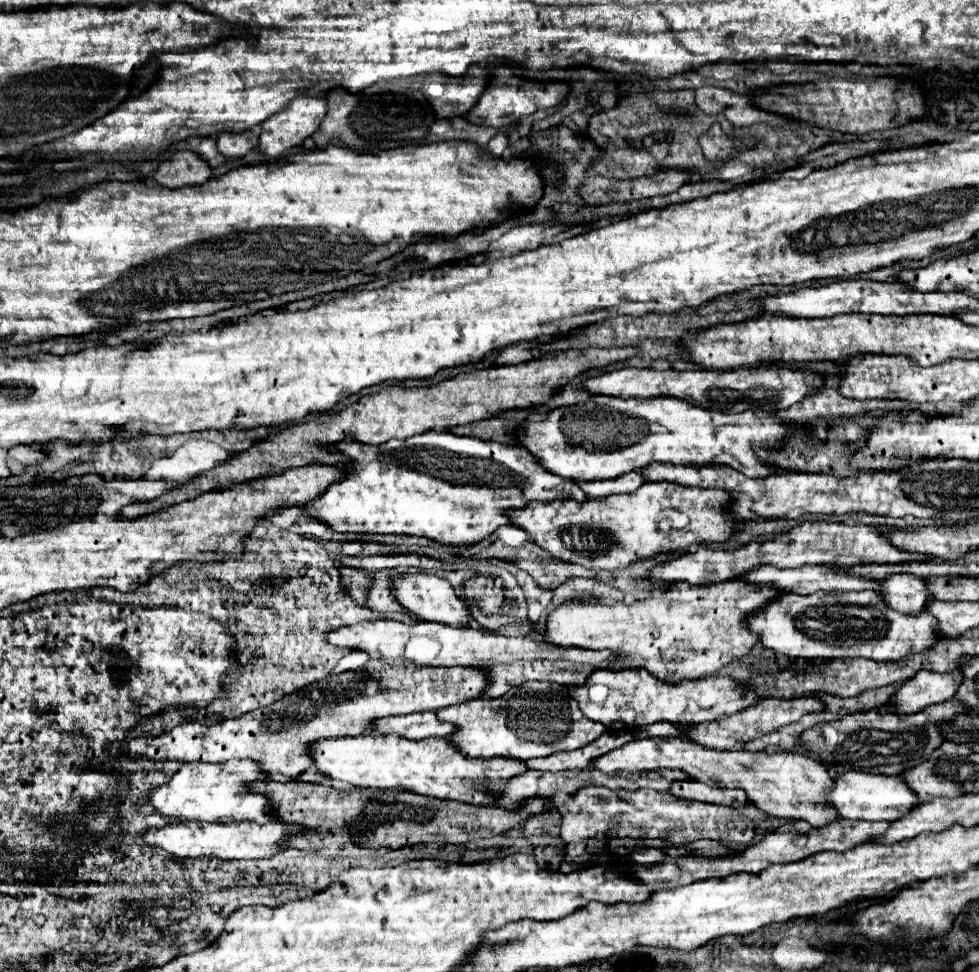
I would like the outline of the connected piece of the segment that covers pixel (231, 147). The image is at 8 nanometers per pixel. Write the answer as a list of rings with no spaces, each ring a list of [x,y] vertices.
[[[249,129],[247,133],[221,133],[217,139],[217,149],[229,159],[245,157],[257,147],[259,129]]]

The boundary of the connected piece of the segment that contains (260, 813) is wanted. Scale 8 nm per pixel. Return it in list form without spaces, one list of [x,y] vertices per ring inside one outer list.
[[[237,759],[227,763],[185,763],[169,783],[153,789],[149,803],[167,817],[181,821],[257,821],[265,823],[273,815],[273,805],[265,795],[249,791],[251,781],[263,777],[259,763],[251,759]]]

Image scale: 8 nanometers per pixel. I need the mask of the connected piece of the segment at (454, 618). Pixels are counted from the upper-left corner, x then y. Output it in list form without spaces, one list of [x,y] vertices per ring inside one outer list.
[[[415,573],[415,575],[403,575],[399,581],[395,581],[393,585],[393,593],[397,597],[397,601],[409,611],[413,613],[417,619],[421,621],[431,621],[431,623],[441,623],[447,627],[469,627],[469,619],[471,619],[471,609],[465,601],[461,601],[453,587],[449,585],[449,581],[435,577],[435,575],[427,575],[427,573]]]

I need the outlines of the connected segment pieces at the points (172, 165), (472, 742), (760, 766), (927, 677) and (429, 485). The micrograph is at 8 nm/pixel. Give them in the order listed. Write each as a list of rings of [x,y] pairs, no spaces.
[[[177,151],[163,161],[155,173],[155,183],[171,189],[185,185],[203,185],[211,177],[211,167],[193,151]]]
[[[527,681],[525,687],[509,689],[497,699],[467,701],[463,705],[451,705],[437,713],[441,721],[457,721],[459,733],[451,737],[467,757],[511,757],[511,759],[533,759],[549,757],[551,753],[541,751],[575,751],[589,745],[605,733],[605,727],[597,721],[583,717],[575,699],[571,699],[567,687],[543,681]]]
[[[645,737],[635,739],[611,753],[605,753],[593,761],[593,767],[601,773],[639,773],[655,769],[681,769],[695,781],[719,785],[719,787],[741,787],[751,797],[751,803],[765,811],[767,815],[791,821],[807,821],[813,827],[825,827],[839,819],[827,793],[831,793],[835,779],[831,779],[829,769],[797,751],[777,751],[777,753],[751,753],[751,751],[715,751],[705,749],[699,743],[683,741],[677,737]]]
[[[917,673],[911,681],[893,697],[891,705],[899,705],[901,713],[917,713],[929,705],[953,699],[959,685],[963,683],[963,673]]]
[[[427,431],[407,441],[391,439],[375,449],[363,449],[363,445],[355,445],[355,441],[343,441],[339,449],[353,459],[351,465],[343,467],[347,479],[333,483],[325,495],[305,507],[339,533],[403,533],[427,537],[443,545],[475,545],[487,539],[497,527],[511,525],[507,517],[509,509],[523,509],[529,501],[589,499],[575,481],[555,477],[525,449],[475,437],[459,437],[449,431]]]

